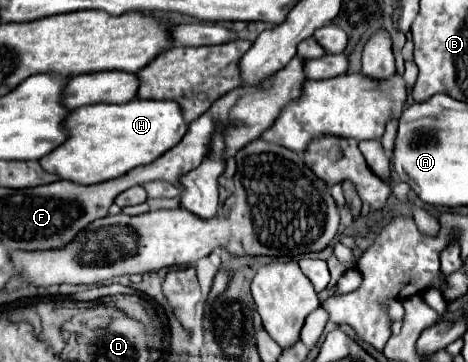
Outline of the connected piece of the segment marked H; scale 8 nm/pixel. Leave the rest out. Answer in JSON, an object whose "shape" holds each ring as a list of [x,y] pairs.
{"shape":[[[131,100],[127,104],[93,104],[81,106],[65,118],[67,140],[39,162],[45,172],[57,174],[61,180],[91,186],[119,178],[135,166],[149,164],[163,152],[171,150],[183,134],[187,124],[181,110],[171,100]]]}

